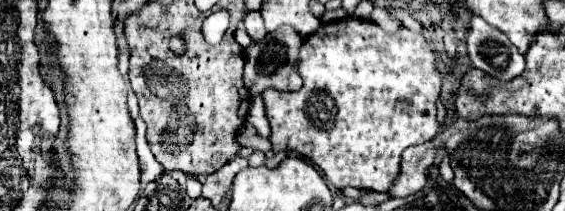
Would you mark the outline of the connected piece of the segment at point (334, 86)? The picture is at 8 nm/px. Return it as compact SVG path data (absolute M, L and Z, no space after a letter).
M346 17L340 21L334 21L334 35L310 35L304 39L302 47L300 47L300 55L296 59L296 71L300 73L300 77L304 79L304 87L296 93L284 93L284 91L276 91L276 89L266 89L262 93L264 97L264 105L266 105L266 115L272 127L272 151L294 151L306 159L310 159L318 169L322 169L326 181L330 181L334 187L356 187L356 189L364 189L364 191L376 191L376 193L386 193L392 183L396 181L398 173L400 173L400 159L402 159L402 151L410 145L420 145L426 143L430 139L434 139L438 135L438 121L436 121L436 97L440 95L440 87L442 87L442 77L436 71L434 65L434 53L430 51L426 39L420 33L402 29L396 33L386 33L382 31L376 23L366 21L366 33L354 31L354 21L356 17Z

